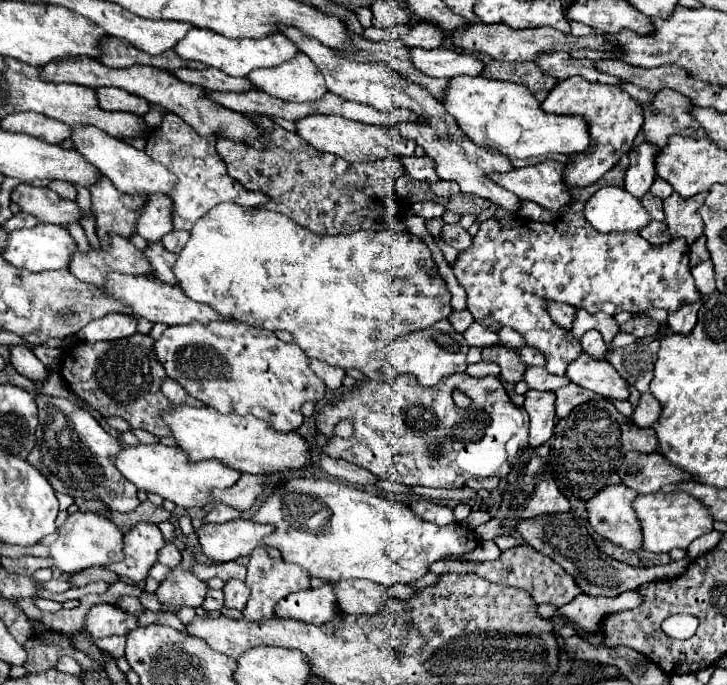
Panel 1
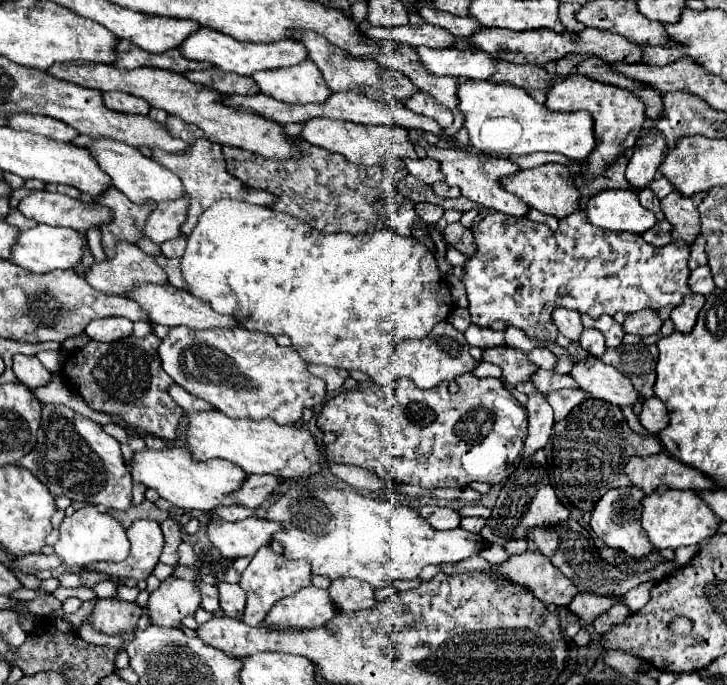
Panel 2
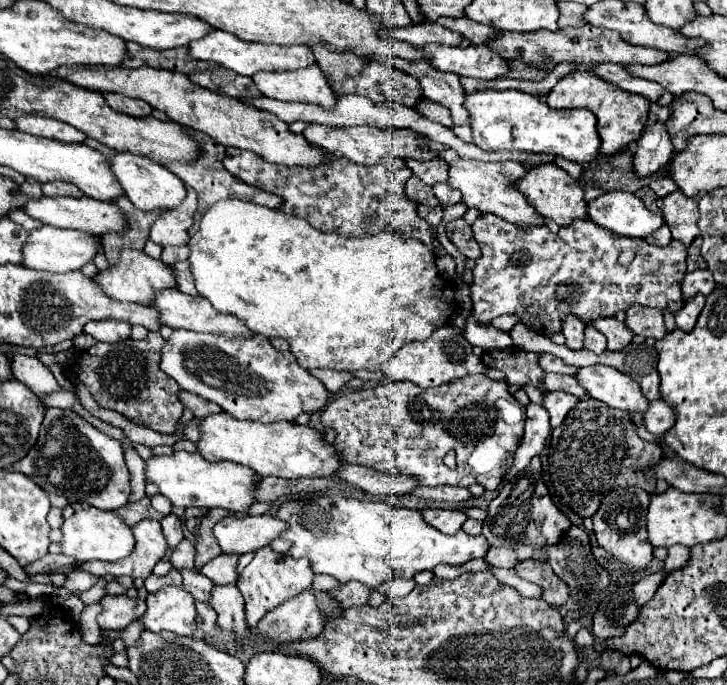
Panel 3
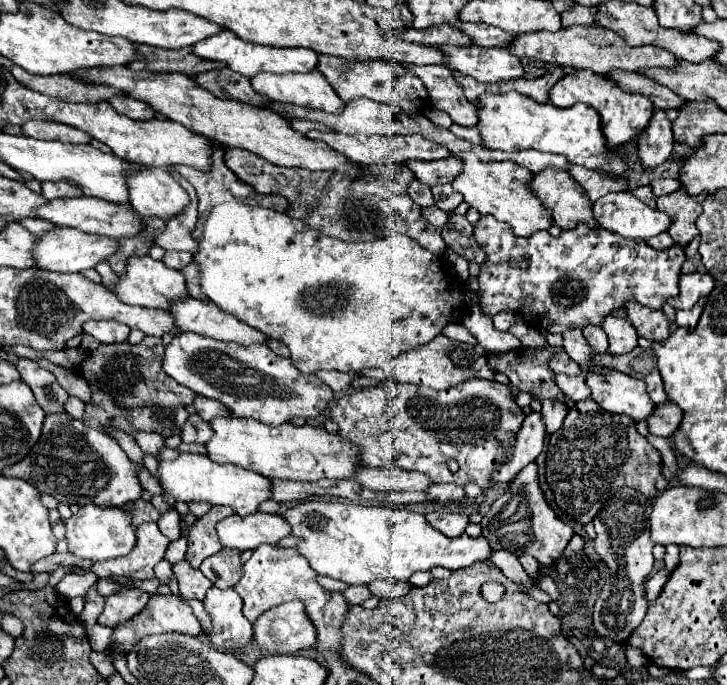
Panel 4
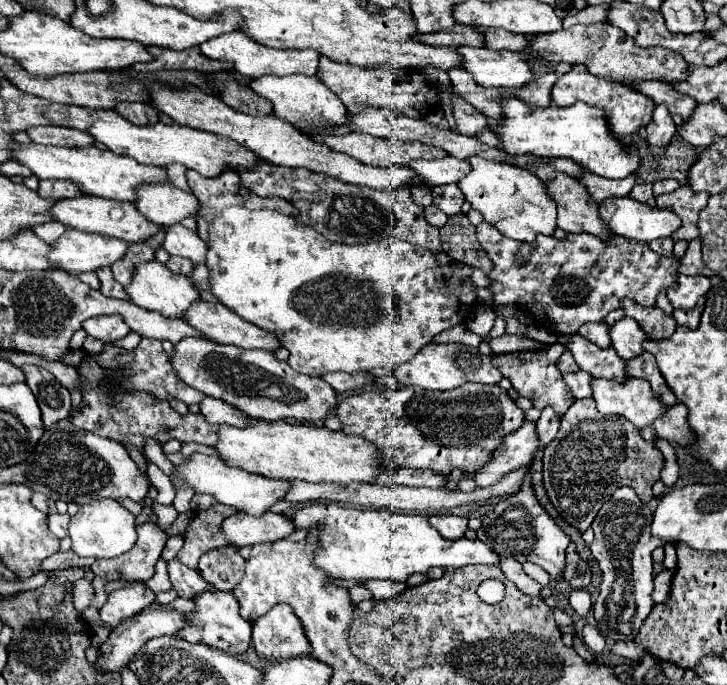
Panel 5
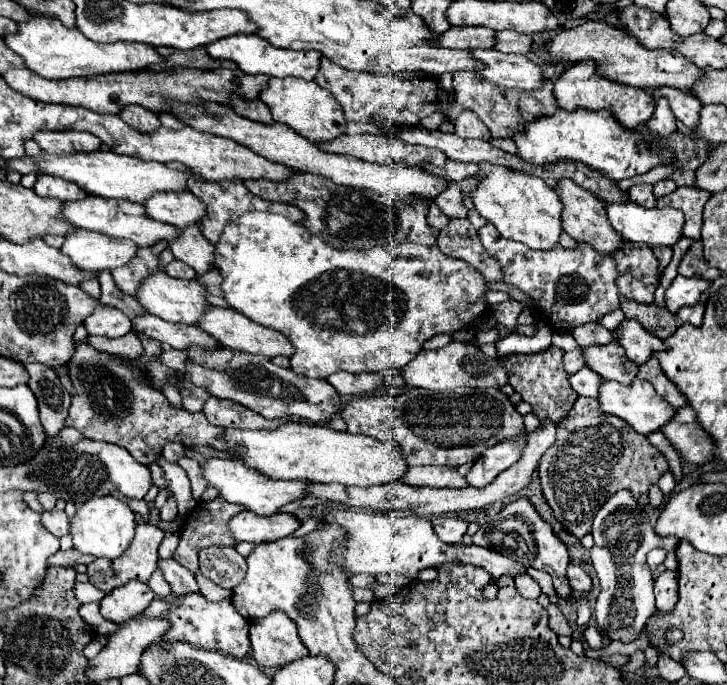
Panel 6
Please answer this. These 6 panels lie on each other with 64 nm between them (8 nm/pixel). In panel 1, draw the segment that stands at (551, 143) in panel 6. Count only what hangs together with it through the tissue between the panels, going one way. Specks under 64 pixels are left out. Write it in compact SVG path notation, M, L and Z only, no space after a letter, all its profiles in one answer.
M454 76L444 88L444 108L452 112L460 128L476 140L476 144L494 146L508 158L532 158L544 154L576 154L590 144L588 126L582 116L546 114L532 92L516 82L504 82L484 76Z

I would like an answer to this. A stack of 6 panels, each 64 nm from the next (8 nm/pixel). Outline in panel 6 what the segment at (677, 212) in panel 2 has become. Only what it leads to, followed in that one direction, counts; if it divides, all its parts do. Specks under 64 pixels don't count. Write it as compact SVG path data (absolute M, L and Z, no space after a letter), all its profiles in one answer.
M676 188L676 192L666 194L658 198L658 206L672 206L680 212L684 212L684 230L682 236L686 238L700 238L700 228L702 228L702 208L708 202L710 194L706 190L698 188Z

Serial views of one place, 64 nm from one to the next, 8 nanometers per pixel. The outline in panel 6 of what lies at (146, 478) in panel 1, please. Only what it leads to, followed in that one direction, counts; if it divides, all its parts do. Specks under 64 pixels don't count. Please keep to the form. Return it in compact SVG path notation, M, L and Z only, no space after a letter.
M208 458L200 464L202 476L208 482L210 488L216 488L218 494L232 504L240 504L246 510L258 514L258 516L270 516L278 512L280 506L298 500L304 496L308 482L288 482L288 480L272 480L266 476L260 476L260 472L252 472L240 464L240 460L222 460L222 458Z

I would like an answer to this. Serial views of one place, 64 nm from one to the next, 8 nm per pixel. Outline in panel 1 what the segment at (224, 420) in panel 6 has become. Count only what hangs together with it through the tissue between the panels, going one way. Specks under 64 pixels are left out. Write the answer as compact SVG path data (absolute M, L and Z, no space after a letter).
M164 378L164 382L162 382L162 394L164 394L170 402L174 402L174 404L202 406L202 402L198 402L198 400L192 398L192 396L188 396L188 394L184 392L184 388L182 388L178 382L174 382L172 378Z

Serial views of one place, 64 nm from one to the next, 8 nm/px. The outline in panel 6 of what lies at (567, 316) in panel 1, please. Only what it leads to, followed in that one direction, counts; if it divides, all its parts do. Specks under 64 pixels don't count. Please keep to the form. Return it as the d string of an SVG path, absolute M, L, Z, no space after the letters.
M612 342L606 346L580 348L586 366L600 374L604 380L616 380L620 384L630 384L636 376L636 364L624 356L624 350Z

